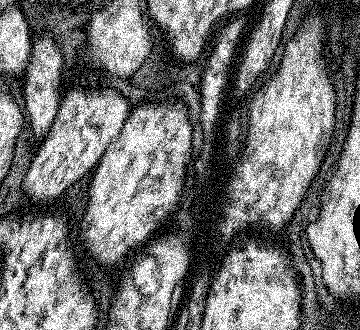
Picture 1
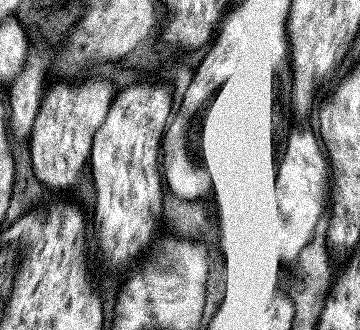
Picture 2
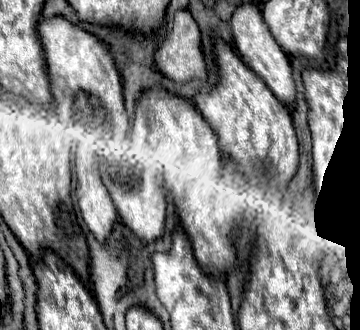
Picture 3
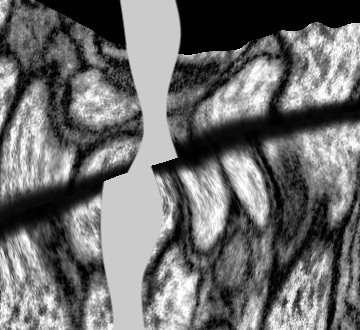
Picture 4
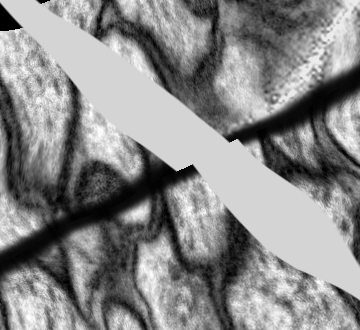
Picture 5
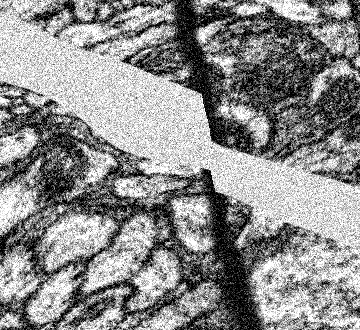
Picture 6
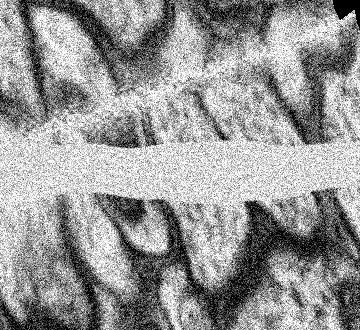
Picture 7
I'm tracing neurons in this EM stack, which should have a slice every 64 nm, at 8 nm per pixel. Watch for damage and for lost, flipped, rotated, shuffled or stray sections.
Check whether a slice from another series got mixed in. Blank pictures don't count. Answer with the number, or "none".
6

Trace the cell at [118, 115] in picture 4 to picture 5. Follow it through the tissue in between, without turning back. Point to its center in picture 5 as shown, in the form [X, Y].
[240, 87]

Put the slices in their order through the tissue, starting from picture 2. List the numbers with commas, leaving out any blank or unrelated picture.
2, 1, 7, 5, 3, 4

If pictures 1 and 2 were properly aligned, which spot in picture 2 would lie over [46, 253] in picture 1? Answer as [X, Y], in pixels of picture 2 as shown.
[65, 248]

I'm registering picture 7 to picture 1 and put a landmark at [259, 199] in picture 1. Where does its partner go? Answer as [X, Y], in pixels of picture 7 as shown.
[36, 293]

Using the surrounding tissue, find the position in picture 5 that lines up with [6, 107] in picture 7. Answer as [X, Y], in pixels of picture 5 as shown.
[22, 192]

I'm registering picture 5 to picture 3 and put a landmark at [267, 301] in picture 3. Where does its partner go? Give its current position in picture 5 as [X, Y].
[260, 282]

